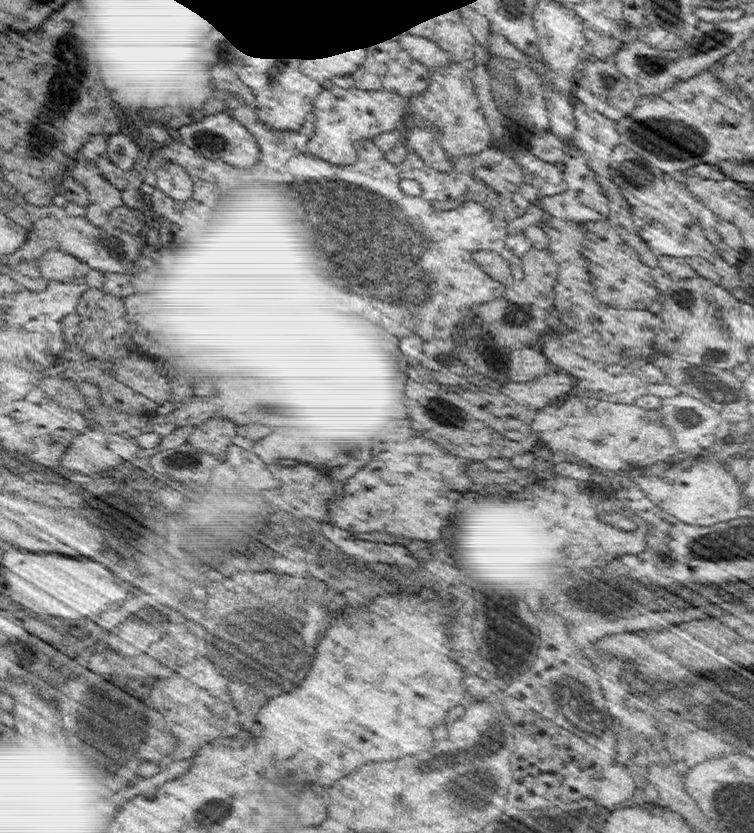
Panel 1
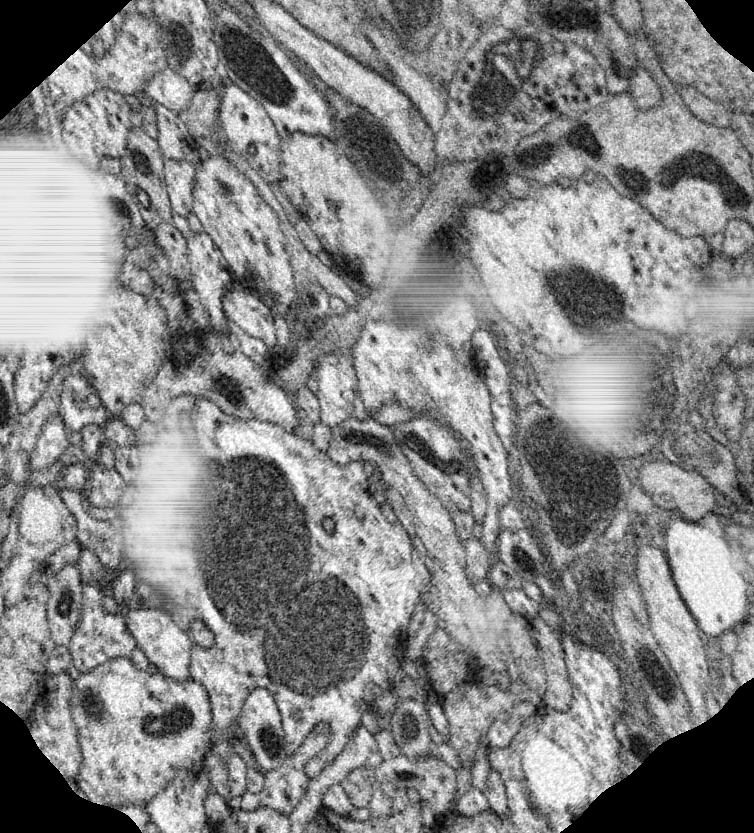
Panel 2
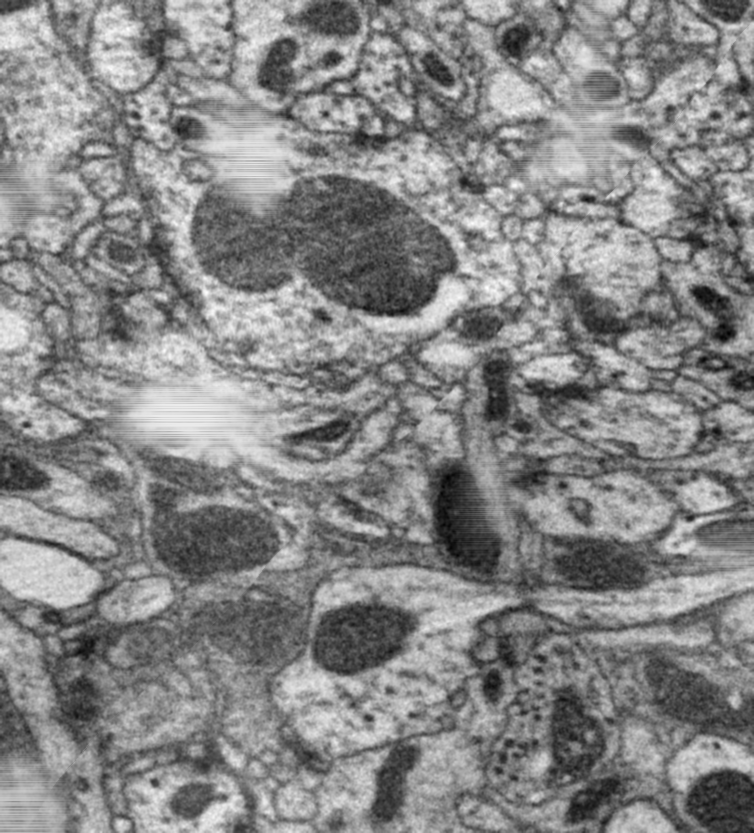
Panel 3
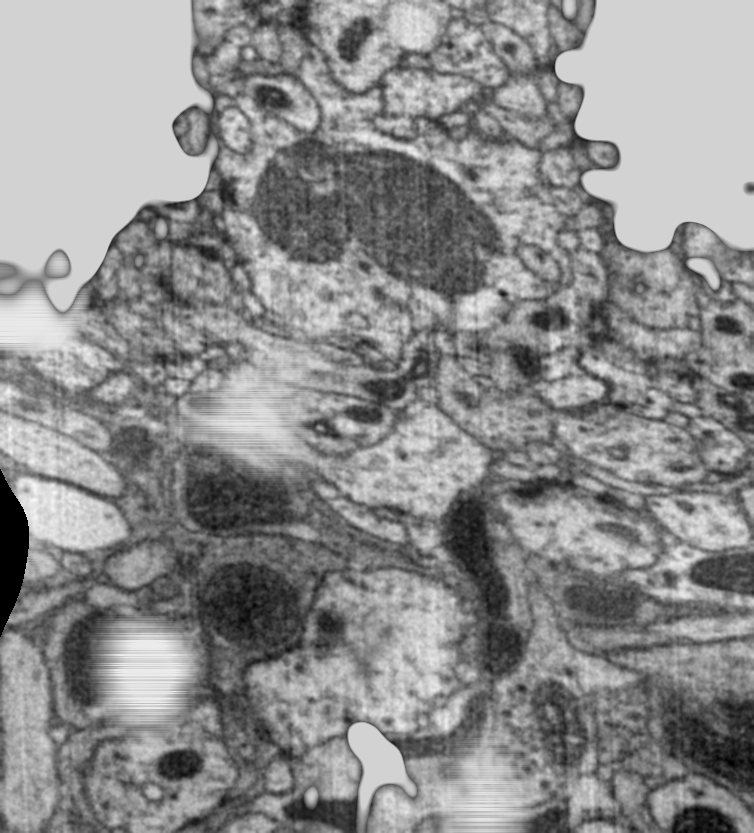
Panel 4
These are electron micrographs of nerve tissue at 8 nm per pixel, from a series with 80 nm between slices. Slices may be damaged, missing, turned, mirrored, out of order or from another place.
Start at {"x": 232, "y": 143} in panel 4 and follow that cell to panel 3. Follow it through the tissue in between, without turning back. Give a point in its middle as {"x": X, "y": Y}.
{"x": 147, "y": 113}

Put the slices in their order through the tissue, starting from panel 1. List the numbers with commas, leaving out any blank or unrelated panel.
1, 4, 2, 3

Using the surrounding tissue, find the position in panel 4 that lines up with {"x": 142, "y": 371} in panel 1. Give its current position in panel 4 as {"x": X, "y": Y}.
{"x": 176, "y": 315}

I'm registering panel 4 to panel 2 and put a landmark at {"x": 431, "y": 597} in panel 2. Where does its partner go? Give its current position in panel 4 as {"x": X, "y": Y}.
{"x": 252, "y": 311}

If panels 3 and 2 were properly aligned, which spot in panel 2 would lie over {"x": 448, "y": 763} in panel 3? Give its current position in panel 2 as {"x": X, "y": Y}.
{"x": 618, "y": 143}

